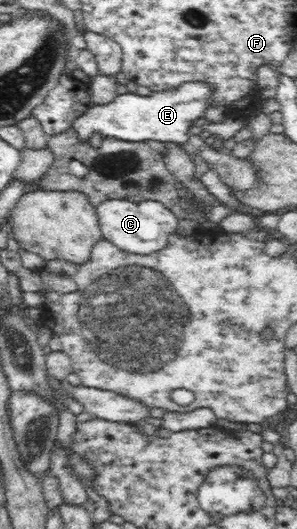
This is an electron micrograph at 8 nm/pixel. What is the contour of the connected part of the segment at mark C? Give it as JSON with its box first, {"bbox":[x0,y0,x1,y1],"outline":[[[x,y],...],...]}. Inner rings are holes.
{"bbox":[95,199,179,255],"outline":[[[109,199],[95,207],[102,238],[133,254],[147,255],[162,250],[179,224],[170,208],[156,200],[131,202],[129,199]]]}

